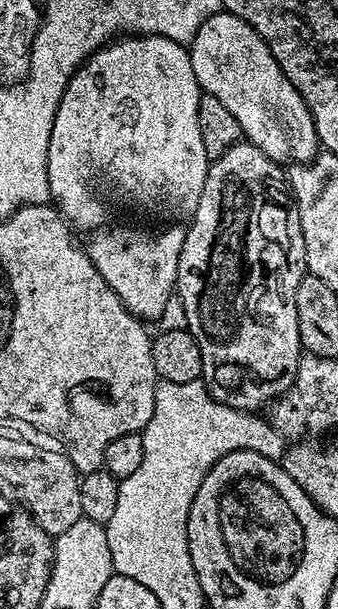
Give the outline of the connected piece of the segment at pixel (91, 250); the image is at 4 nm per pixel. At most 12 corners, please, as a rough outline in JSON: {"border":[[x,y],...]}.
{"border":[[186,226],[98,228],[84,249],[139,320],[175,297]]}

